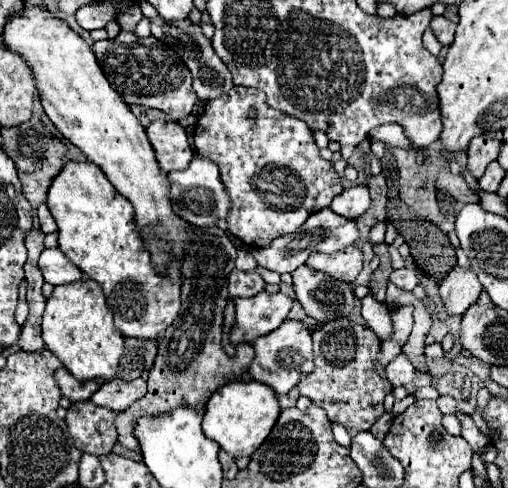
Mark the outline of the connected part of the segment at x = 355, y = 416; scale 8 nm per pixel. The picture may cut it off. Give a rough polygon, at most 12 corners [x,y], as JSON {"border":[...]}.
{"border":[[349,318],[313,332],[299,394],[351,436],[393,390],[379,338]]}

